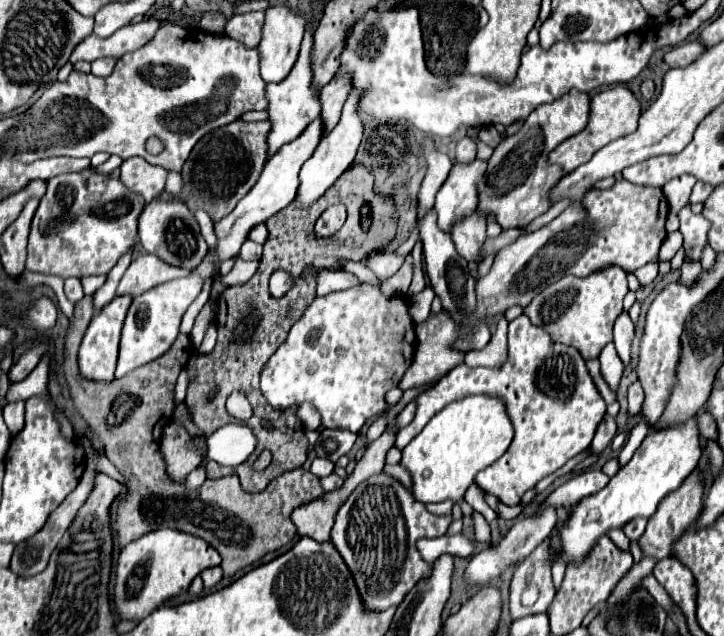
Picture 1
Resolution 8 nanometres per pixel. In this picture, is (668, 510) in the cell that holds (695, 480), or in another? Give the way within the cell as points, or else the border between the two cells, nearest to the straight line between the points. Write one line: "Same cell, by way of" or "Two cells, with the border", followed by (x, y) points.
Same cell, by way of (679, 494)

